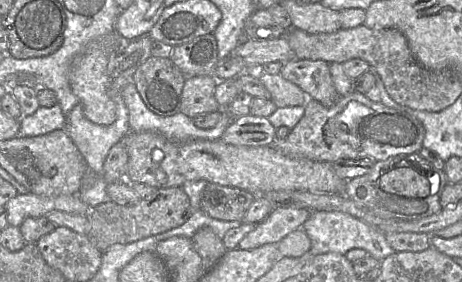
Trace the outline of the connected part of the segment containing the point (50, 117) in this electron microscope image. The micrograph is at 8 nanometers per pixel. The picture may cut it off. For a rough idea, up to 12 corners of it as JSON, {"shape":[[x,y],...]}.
{"shape":[[58,104],[39,107],[20,119],[17,137],[37,137],[62,130]]}

